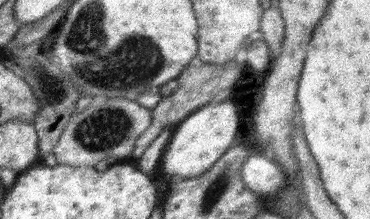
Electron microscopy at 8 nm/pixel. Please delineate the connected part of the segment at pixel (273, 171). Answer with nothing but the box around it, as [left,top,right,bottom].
[241,152,285,199]

